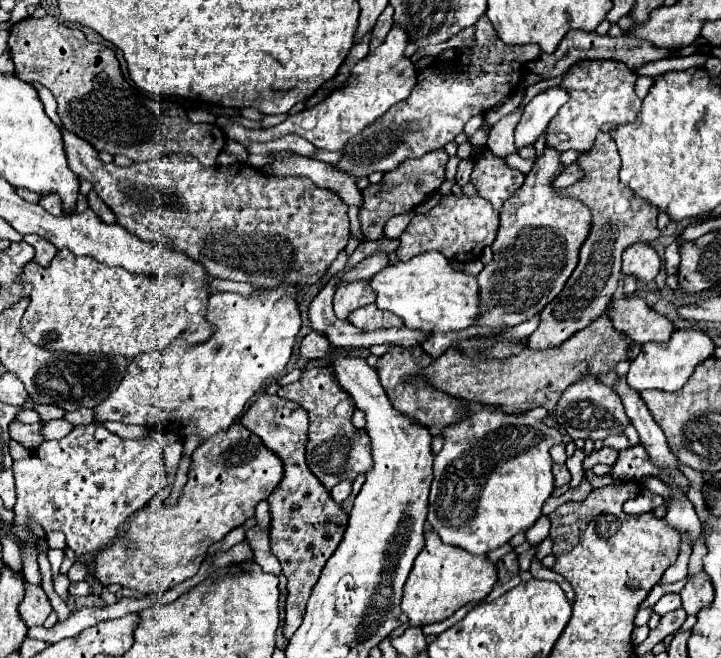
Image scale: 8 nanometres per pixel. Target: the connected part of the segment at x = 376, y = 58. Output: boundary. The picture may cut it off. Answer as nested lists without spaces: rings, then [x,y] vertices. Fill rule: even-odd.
[[[395,24],[385,36],[383,44],[377,46],[373,52],[369,52],[361,62],[357,62],[351,68],[351,76],[347,78],[345,86],[331,92],[329,98],[325,98],[321,104],[311,108],[307,114],[305,112],[291,114],[285,122],[273,128],[263,128],[263,130],[246,129],[239,124],[230,123],[223,130],[226,138],[233,139],[247,148],[253,140],[267,142],[267,140],[275,140],[275,138],[295,132],[303,136],[305,140],[309,140],[313,146],[321,144],[315,148],[341,150],[351,136],[361,132],[361,128],[369,126],[373,120],[385,114],[393,104],[405,100],[411,94],[413,86],[417,84],[417,68],[411,62],[411,58],[405,56],[407,44],[409,44],[409,36],[405,28]],[[305,118],[311,118],[311,124],[305,126]]]

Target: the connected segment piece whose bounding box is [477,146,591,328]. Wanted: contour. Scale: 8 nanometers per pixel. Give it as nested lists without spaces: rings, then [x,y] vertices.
[[[545,146],[523,186],[505,200],[499,212],[501,226],[493,242],[493,262],[477,276],[481,308],[485,308],[485,316],[477,320],[479,326],[517,326],[537,316],[563,290],[579,262],[581,244],[591,232],[591,210],[577,198],[557,194],[553,182],[565,168],[559,156],[561,152]]]

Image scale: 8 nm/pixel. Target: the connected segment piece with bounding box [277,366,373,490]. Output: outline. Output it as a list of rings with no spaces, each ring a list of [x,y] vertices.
[[[313,366],[303,370],[301,378],[293,384],[281,386],[277,396],[297,402],[309,414],[309,442],[305,458],[309,470],[327,490],[341,480],[355,480],[355,476],[369,472],[373,464],[369,436],[367,432],[355,430],[351,424],[355,404],[351,402],[351,396],[337,384],[331,366]]]

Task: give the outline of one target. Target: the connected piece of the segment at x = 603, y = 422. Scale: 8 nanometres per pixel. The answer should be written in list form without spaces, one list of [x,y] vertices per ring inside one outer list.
[[[583,376],[581,380],[573,382],[559,398],[555,406],[555,418],[559,426],[565,428],[565,432],[577,440],[577,438],[593,438],[593,440],[605,440],[611,434],[621,434],[625,426],[629,424],[629,418],[625,416],[625,408],[621,404],[621,398],[615,396],[615,392],[605,386],[595,376]]]

